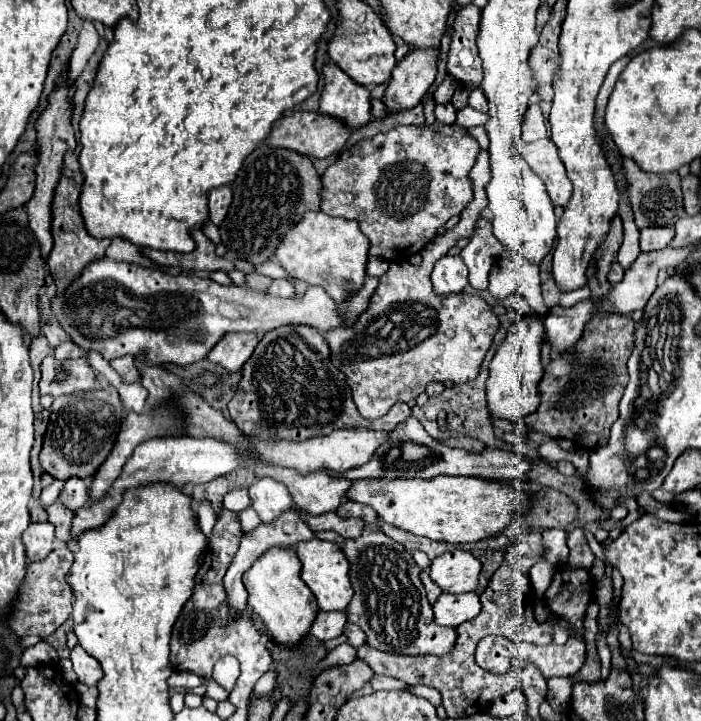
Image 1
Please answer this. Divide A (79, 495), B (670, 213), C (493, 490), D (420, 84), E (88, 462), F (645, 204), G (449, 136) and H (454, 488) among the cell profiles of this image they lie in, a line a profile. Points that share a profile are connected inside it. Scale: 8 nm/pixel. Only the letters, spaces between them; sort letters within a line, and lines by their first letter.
A
B F
C H
D
E
G

